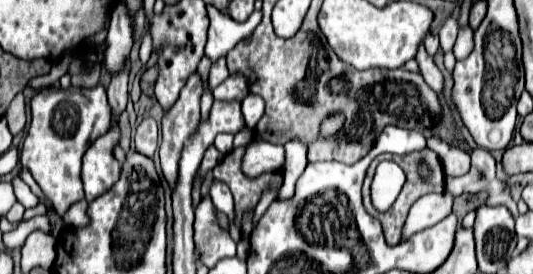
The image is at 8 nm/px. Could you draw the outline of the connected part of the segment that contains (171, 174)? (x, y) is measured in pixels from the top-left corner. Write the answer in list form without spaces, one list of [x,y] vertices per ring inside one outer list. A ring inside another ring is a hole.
[[[195,73],[189,77],[177,103],[163,115],[159,157],[161,171],[169,187],[177,185],[177,161],[181,159],[181,149],[185,147],[185,141],[193,135],[193,129],[197,129],[197,121],[201,121],[199,113],[201,95],[203,95],[201,77]]]

